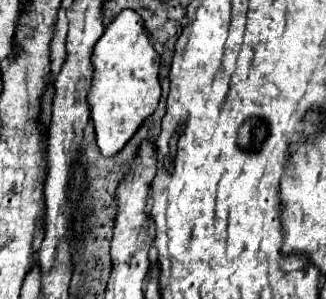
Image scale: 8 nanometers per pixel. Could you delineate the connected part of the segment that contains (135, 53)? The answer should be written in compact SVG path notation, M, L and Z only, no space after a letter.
M122 10L108 24L92 54L92 88L88 90L88 106L96 130L96 144L104 156L120 152L140 124L158 108L158 66L160 54L150 44L140 16L132 10Z

